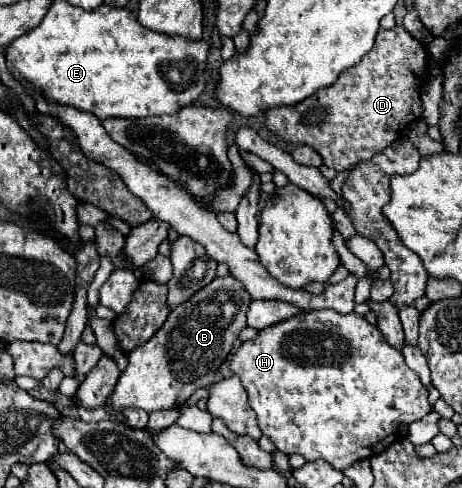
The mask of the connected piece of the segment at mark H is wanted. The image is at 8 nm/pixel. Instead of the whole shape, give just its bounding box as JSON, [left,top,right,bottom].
[230,310,432,470]

